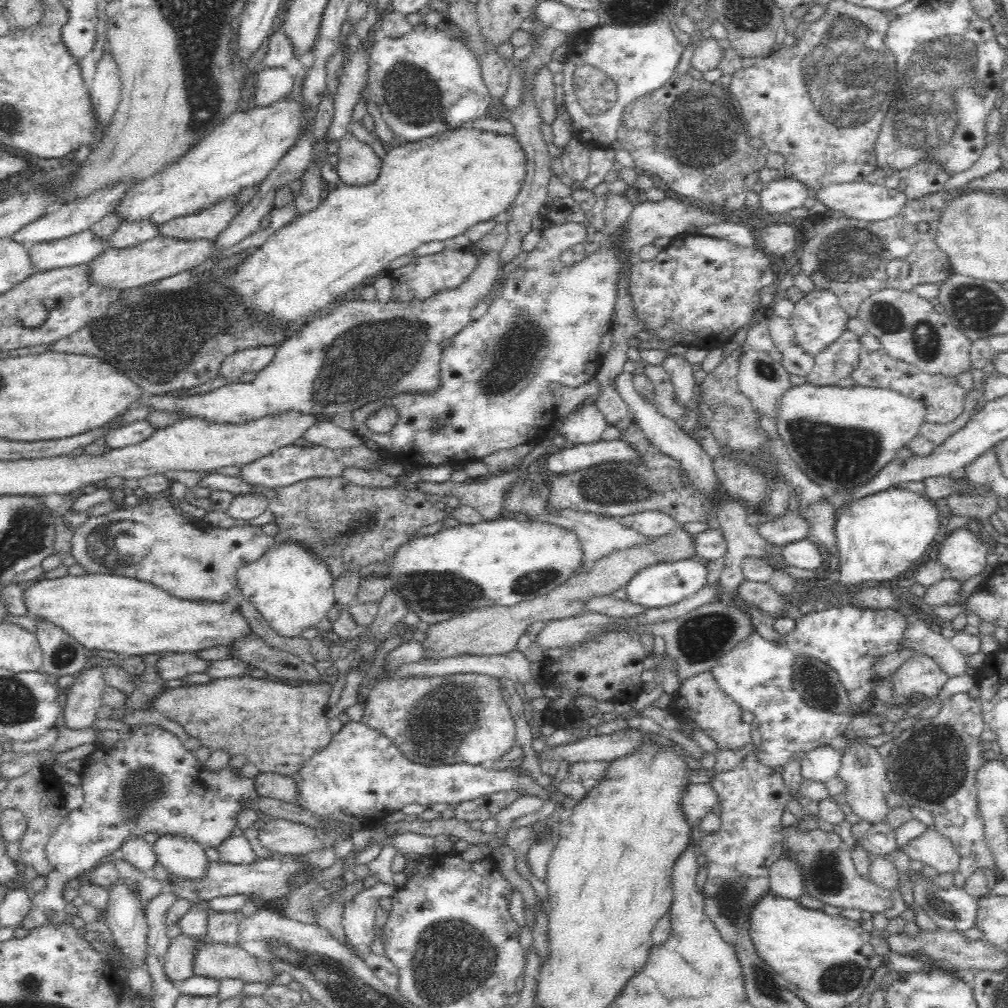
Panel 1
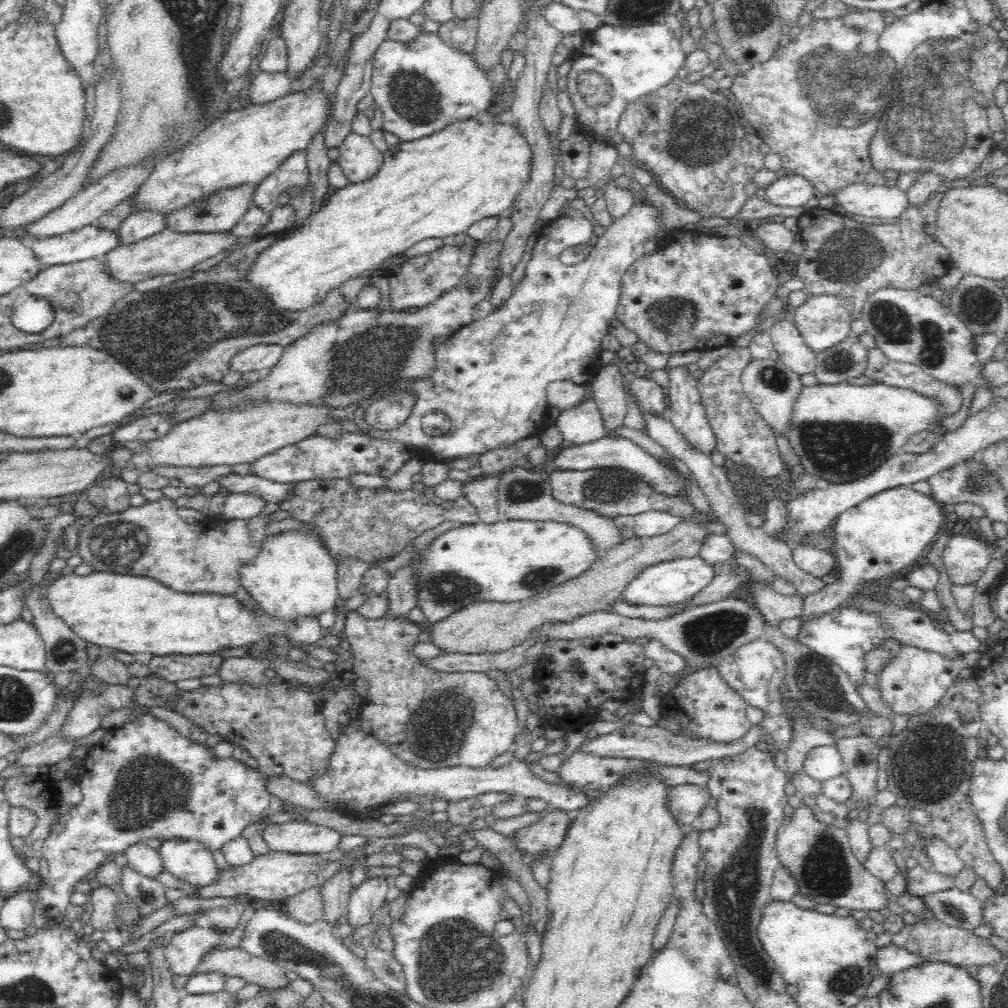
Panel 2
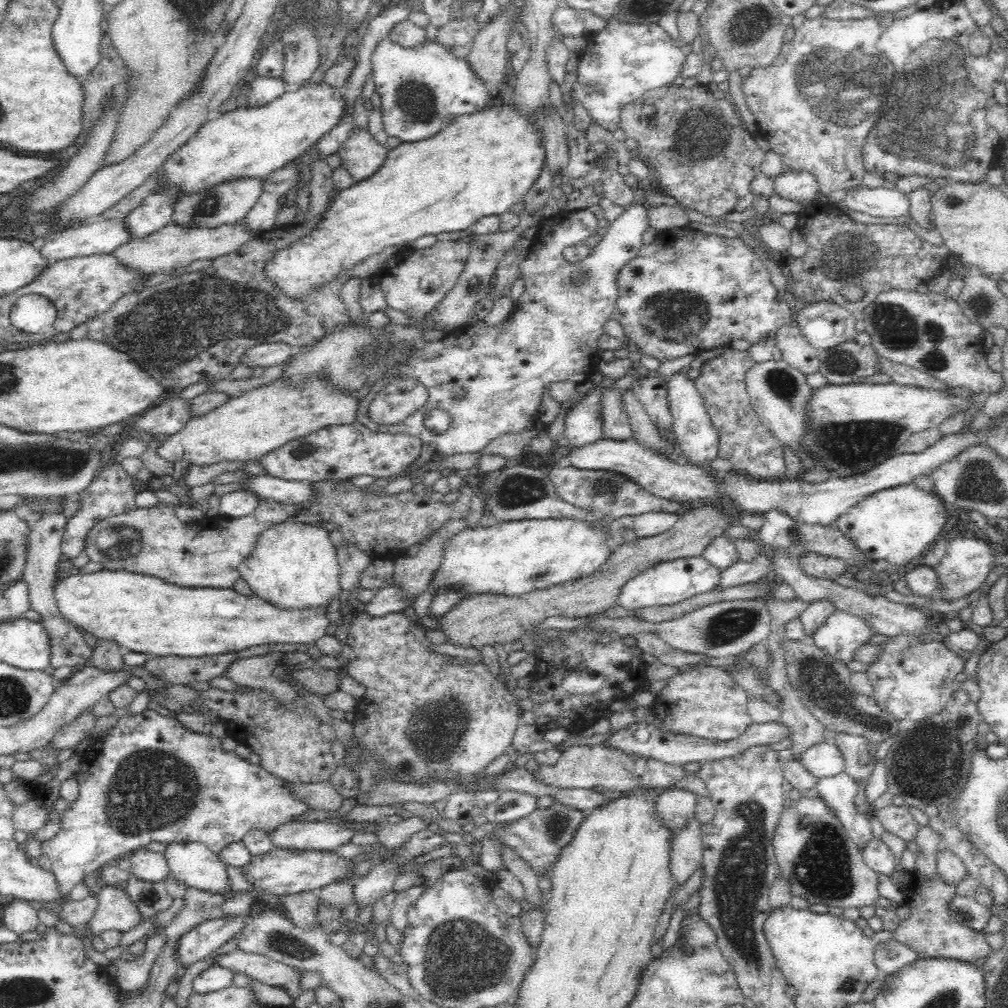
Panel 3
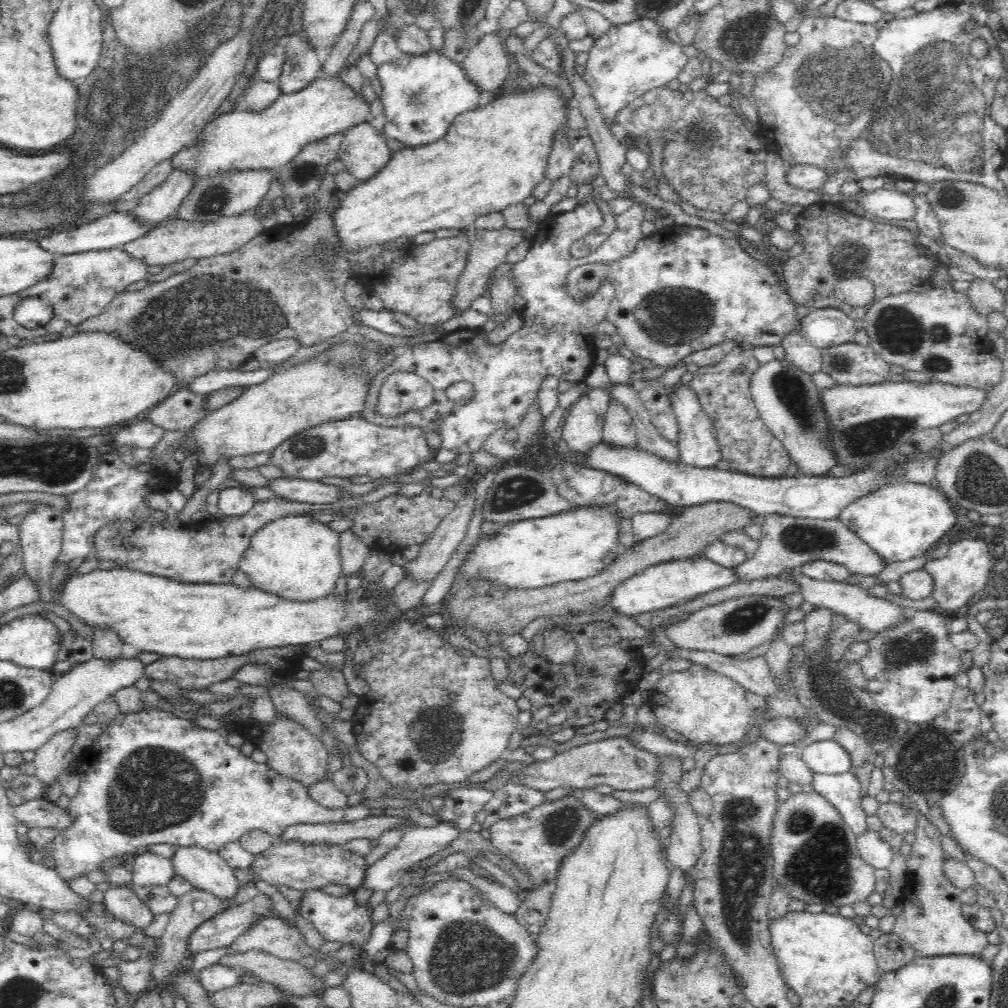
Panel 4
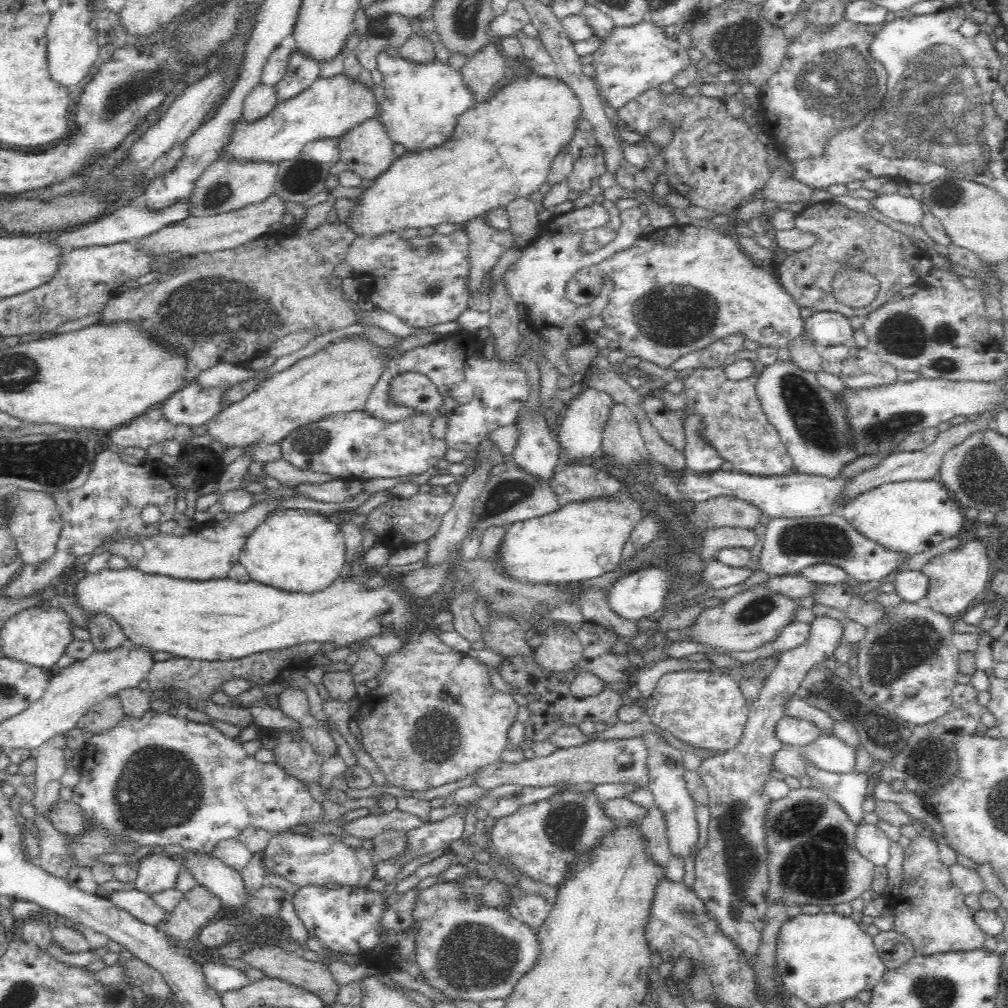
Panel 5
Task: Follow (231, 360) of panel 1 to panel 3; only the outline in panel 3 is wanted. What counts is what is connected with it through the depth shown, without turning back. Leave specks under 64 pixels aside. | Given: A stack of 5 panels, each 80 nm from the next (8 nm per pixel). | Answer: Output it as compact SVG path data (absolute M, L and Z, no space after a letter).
M286 342L263 343L254 346L242 358L246 366L268 367L280 365L298 354L298 347Z

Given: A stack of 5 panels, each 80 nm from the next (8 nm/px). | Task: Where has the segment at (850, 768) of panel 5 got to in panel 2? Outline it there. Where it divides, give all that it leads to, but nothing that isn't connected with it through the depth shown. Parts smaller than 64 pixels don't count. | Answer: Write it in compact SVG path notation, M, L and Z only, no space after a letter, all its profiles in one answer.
M818 746L807 753L803 771L816 780L823 781L842 775L843 761L835 746Z

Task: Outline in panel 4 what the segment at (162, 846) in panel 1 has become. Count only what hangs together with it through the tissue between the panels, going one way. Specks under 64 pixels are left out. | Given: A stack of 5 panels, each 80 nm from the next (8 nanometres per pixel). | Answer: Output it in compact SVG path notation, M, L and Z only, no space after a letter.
M180 847L171 858L174 874L184 875L194 887L222 900L236 900L242 882L234 869L216 852L197 847Z

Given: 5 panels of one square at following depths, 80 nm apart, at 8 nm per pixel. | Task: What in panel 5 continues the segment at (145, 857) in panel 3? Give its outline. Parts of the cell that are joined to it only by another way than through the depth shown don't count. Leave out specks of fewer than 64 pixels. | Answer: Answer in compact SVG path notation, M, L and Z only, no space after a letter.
M148 854L140 861L135 888L148 894L160 894L176 888L179 876L177 859L162 855Z

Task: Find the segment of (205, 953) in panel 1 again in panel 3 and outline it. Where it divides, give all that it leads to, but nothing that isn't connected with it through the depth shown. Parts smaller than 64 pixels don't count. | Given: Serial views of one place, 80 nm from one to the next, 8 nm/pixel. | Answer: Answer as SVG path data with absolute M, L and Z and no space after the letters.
M236 948L228 954L216 955L213 964L216 963L235 974L246 974L260 983L279 986L292 1000L304 992L302 971L263 954L244 952Z

